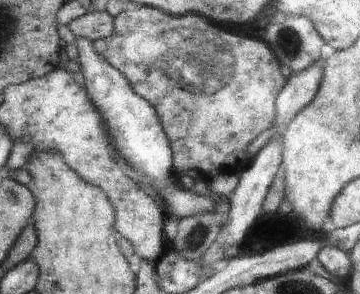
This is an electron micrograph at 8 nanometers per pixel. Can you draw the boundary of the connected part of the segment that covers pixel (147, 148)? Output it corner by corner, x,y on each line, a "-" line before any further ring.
76,37
80,66
82,67
85,79
84,89
90,95
92,103
104,113
104,117
108,119
108,127
112,131
112,135
118,139
118,143
124,149
122,157
124,161
128,161
136,171
148,175
150,179
154,179
160,187
160,195
164,197
164,201
170,207
170,213
176,217
186,217
192,215
196,211
212,211
214,203
212,199
200,197
192,191
184,191
184,189
176,189
170,181
168,181
168,169
170,169
170,161
172,161
172,153
168,149
168,139
162,133
160,127
160,117
156,115
156,111
152,109
152,105
148,101
144,101
142,97
138,97
132,87
128,85
128,81
124,79
124,75
114,69
108,60
92,47
92,41
88,41
87,37

